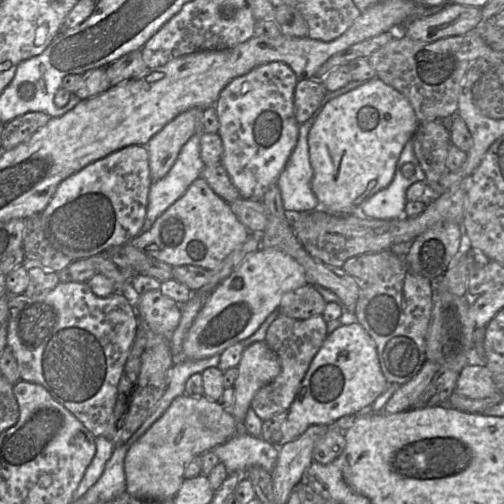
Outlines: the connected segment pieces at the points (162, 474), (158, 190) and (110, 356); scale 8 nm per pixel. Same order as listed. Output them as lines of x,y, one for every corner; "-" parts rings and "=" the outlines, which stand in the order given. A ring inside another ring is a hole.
183,394
176,397
151,427
128,449
124,459
126,491
148,501
174,499
184,478
188,463
206,451
213,450
241,431
230,410
205,395
=
197,132
191,136
181,148
169,172
160,180
151,183
144,231
201,176
205,165
200,156
200,135
201,133
=
60,282
49,291
28,296
26,294
9,295
9,320
7,327
7,347
16,358
20,378
24,381
42,385
53,398
70,411
95,437
102,436
114,414
117,389
124,371
132,345
136,338
138,316
133,298
123,293
113,293
107,297
97,296
86,282

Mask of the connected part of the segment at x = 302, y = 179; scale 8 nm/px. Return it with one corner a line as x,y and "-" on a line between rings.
321,108
299,125
297,143
278,178
286,211
308,212
321,208
311,187
314,173
308,152
308,133

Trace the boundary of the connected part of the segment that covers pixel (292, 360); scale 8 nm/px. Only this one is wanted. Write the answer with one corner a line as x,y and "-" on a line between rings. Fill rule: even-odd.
281,314
270,324
264,341
277,355
281,372
273,381
260,388
251,401
251,408
262,421
280,412
287,412
295,399
311,361
321,348
327,335
327,322
322,315
308,319
295,319

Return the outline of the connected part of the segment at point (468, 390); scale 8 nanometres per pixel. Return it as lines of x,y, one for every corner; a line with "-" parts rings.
467,365
459,373
455,393
470,399
483,399
499,390
484,365

